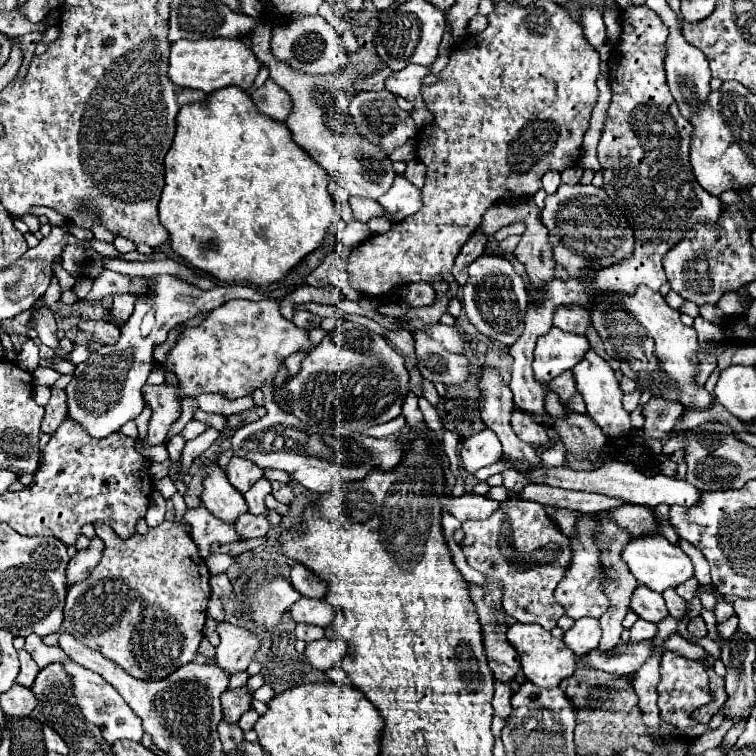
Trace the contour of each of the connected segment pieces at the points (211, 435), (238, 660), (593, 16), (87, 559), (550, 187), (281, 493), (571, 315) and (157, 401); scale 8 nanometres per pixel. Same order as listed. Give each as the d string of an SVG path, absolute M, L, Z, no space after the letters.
M209 428L203 435L199 435L197 439L193 441L187 441L185 449L183 449L183 455L181 455L181 469L179 469L179 479L185 479L187 471L191 469L191 463L195 457L201 455L201 451L205 451L209 445L212 445L213 441L219 436L219 432L214 428Z
M217 621L217 633L221 643L217 647L217 667L229 675L245 671L247 665L253 661L253 655L259 647L259 639L231 623Z
M595 7L583 9L581 25L585 29L585 37L593 47L603 47L607 43L607 29L603 23L603 15Z
M93 537L87 549L79 549L79 551L75 553L75 557L69 561L69 567L67 567L69 585L75 585L75 583L87 579L87 575L89 575L89 573L95 569L95 565L101 561L103 549L105 549L105 543L103 543L99 537Z
M547 171L547 173L543 175L543 189L545 189L547 193L555 193L559 185L561 185L561 175L559 175L557 171Z
M275 481L273 483L273 495L275 495L275 499L279 501L279 503L283 503L283 505L289 505L291 501L293 501L293 491L291 491L291 487L289 485L285 485L285 483L279 483L279 481Z
M559 307L559 311L555 311L553 325L563 329L563 331L575 333L575 335L587 335L587 329L593 325L591 309L585 309L585 307Z
M145 385L143 397L145 397L145 403L153 409L153 415L149 421L149 435L147 439L141 439L141 445L155 447L165 443L167 429L173 421L177 421L181 413L181 405L177 401L177 393L169 385L159 385L159 387Z

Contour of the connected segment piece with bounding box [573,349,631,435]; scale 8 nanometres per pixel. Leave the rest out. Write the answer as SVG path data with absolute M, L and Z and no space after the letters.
M589 349L585 353L585 357L573 367L573 375L575 375L575 383L577 383L577 391L583 395L585 405L587 405L587 413L595 419L595 423L603 429L605 435L627 435L631 431L631 423L629 423L629 413L623 409L621 405L621 389L619 383L615 379L615 373L611 369L611 365L601 359L593 349Z

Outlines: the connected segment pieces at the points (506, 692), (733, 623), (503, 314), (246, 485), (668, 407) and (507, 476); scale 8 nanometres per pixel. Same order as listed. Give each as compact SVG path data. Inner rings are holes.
M495 683L495 695L493 695L493 709L495 713L505 721L511 713L511 695L513 691L509 687L503 687L501 683Z
M736 615L732 616L724 623L717 624L717 627L718 627L719 634L721 635L721 637L723 637L723 639L727 640L727 639L729 639L729 637L731 637L731 635L733 635L733 633L735 633L737 631L738 617Z
M481 255L469 265L469 279L463 285L463 309L481 335L511 347L523 333L523 315L527 305L529 297L523 279L505 257Z
M233 457L231 463L227 465L227 479L239 493L247 493L261 477L263 477L263 469L255 467L255 463L247 459Z
M651 397L643 407L645 425L643 431L649 439L661 439L673 431L677 419L683 415L685 407L681 403L667 403L665 399Z
M507 469L507 471L503 471L501 475L503 475L503 485L509 487L509 489L513 489L513 491L521 491L521 489L527 485L525 475L521 475L521 473L515 471L515 469Z

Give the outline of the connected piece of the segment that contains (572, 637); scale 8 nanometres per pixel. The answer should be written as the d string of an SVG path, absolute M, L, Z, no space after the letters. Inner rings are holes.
M583 617L583 619L575 621L575 625L569 631L565 631L563 641L575 655L585 655L585 653L597 649L599 641L601 641L599 621L591 619L591 617Z

